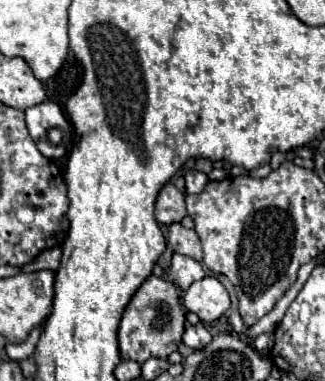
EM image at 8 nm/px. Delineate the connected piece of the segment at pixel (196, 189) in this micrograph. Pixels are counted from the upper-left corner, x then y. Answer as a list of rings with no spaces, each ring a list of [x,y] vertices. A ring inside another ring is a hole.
[[[190,171],[184,175],[184,181],[186,181],[186,193],[192,195],[192,193],[202,193],[204,191],[204,185],[208,183],[208,177],[200,171]]]

